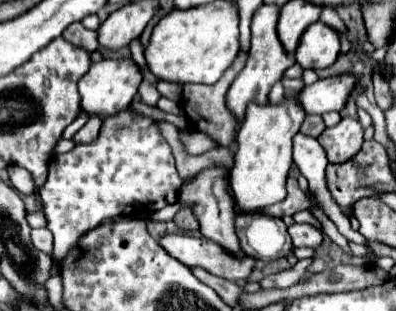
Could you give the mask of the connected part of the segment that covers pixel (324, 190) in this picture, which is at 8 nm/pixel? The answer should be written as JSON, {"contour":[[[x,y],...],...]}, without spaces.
{"contour":[[[296,133],[294,135],[294,163],[298,165],[300,173],[308,179],[310,183],[310,191],[314,193],[318,205],[322,207],[322,211],[330,217],[330,221],[338,227],[338,231],[348,239],[354,241],[358,245],[370,245],[366,243],[366,239],[354,231],[350,227],[348,217],[342,213],[342,209],[338,209],[336,201],[332,199],[328,185],[326,185],[326,167],[328,167],[328,157],[322,149],[322,145],[318,143],[318,139],[304,135],[304,133]]]}

